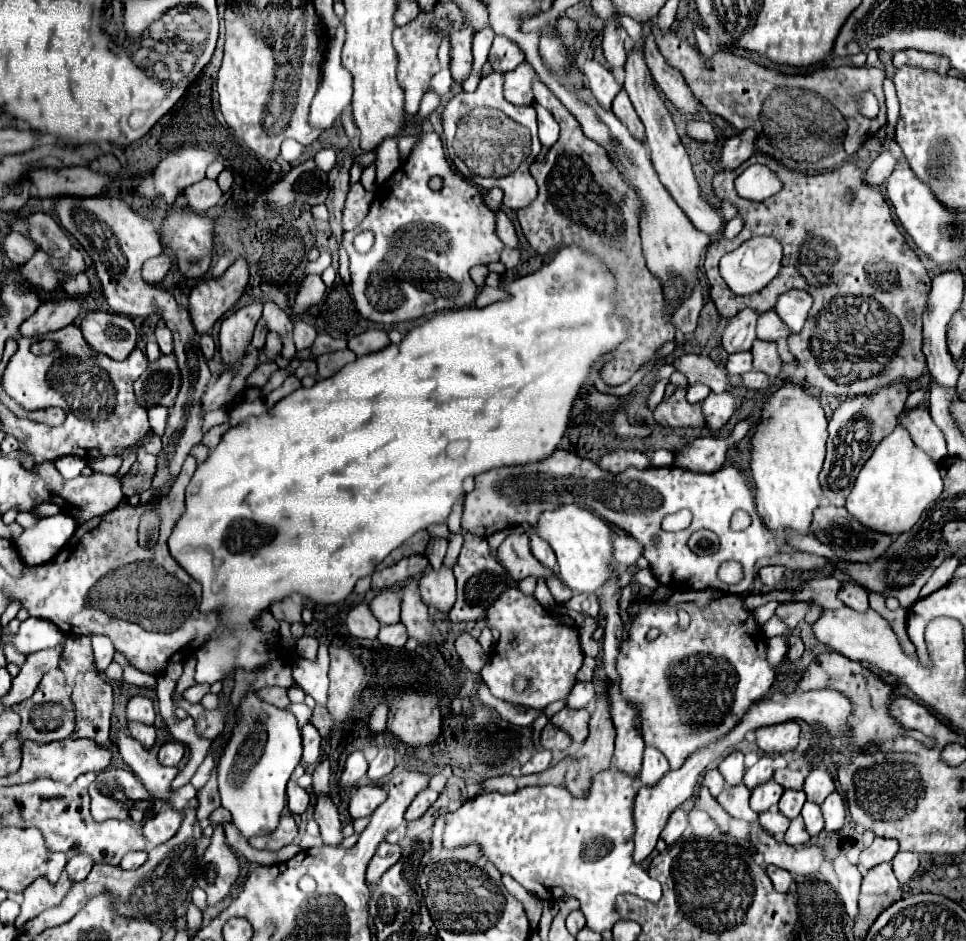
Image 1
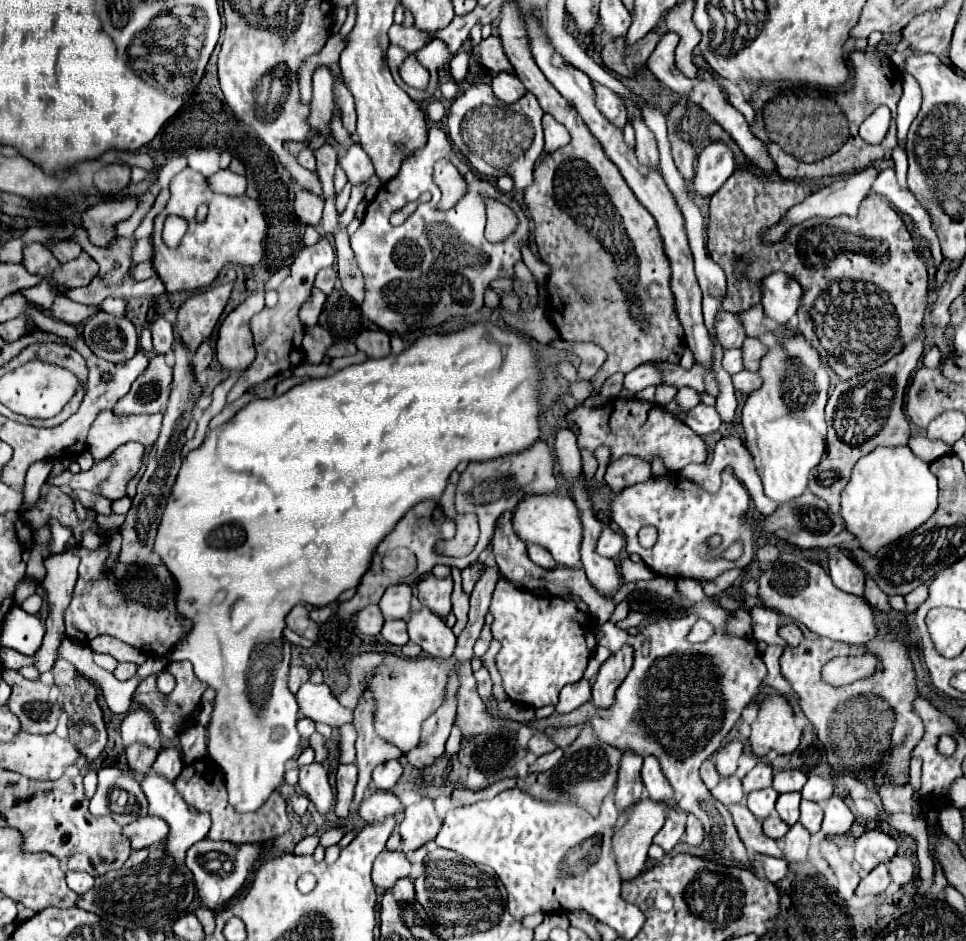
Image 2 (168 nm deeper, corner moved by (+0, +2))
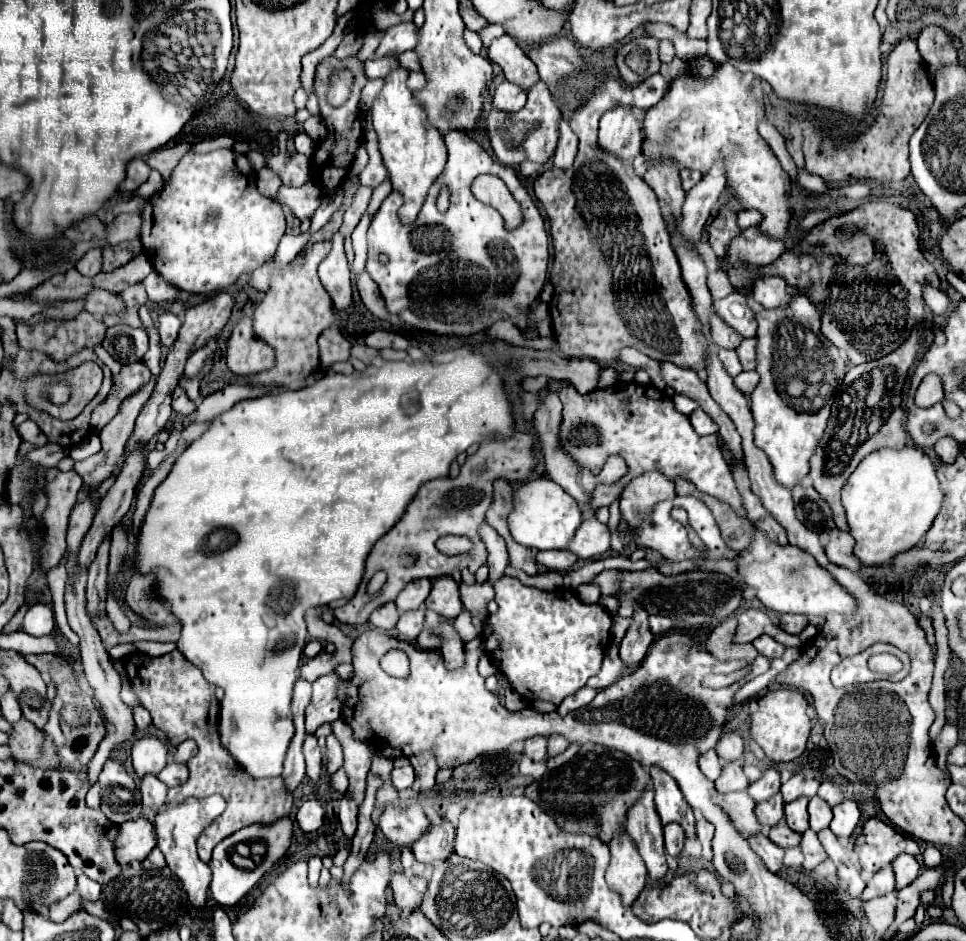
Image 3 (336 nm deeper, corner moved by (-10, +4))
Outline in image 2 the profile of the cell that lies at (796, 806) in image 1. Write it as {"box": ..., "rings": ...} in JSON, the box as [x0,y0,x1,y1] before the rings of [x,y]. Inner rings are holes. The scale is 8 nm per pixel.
{"box":[776,792,800,826],"rings":[[[790,792],[790,794],[780,794],[778,802],[776,802],[776,810],[780,814],[780,818],[792,826],[798,822],[800,818],[800,792]]]}

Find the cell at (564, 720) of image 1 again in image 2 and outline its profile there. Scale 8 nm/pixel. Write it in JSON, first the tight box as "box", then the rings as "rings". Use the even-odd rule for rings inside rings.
{"box":[546,726,580,748],"rings":[[[566,726],[566,728],[546,728],[546,734],[560,746],[560,748],[566,748],[570,746],[578,734],[580,734],[580,728],[578,726]]]}

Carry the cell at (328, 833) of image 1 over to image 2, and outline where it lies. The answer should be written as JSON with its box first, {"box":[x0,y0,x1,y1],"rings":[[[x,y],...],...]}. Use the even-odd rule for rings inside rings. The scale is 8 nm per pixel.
{"box":[300,764,334,816],"rings":[[[310,764],[300,768],[300,790],[308,794],[316,810],[326,816],[334,806],[334,792],[328,784],[328,774],[320,764]]]}

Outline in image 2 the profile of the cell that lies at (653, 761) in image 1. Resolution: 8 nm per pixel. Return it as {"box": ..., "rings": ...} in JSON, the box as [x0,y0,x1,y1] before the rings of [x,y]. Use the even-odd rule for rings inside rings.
{"box":[642,756,674,808],"rings":[[[646,756],[644,758],[644,766],[642,766],[642,780],[646,790],[650,792],[648,796],[656,802],[664,802],[668,808],[674,808],[674,794],[672,794],[672,786],[666,780],[656,756]]]}

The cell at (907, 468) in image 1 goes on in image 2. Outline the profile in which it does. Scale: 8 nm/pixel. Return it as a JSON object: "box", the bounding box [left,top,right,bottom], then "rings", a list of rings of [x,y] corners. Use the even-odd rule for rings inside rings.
{"box":[840,446,938,554],"rings":[[[878,446],[856,462],[852,478],[846,490],[842,492],[840,516],[844,518],[846,528],[850,528],[850,532],[856,536],[860,548],[874,554],[878,552],[878,548],[898,540],[900,536],[924,524],[934,514],[936,506],[938,506],[938,478],[930,472],[930,466],[918,456],[914,456],[908,446]]]}

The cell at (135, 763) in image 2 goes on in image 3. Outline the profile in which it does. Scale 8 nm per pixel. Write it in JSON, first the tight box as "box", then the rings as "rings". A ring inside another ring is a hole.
{"box":[140,776,168,814],"rings":[[[144,776],[140,782],[140,794],[142,794],[142,806],[150,808],[154,814],[160,810],[160,806],[166,802],[168,788],[156,778],[156,776]]]}

